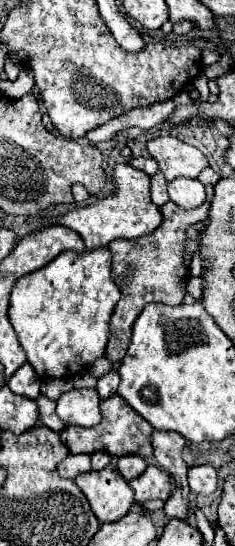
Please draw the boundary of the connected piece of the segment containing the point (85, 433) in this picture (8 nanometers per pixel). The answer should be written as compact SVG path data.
M111 396L107 400L101 400L101 422L93 428L81 428L81 426L67 426L61 432L61 440L69 446L71 454L91 454L95 452L109 452L111 456L127 456L127 454L137 454L137 456L149 456L153 452L151 448L151 432L153 426L149 426L129 404L119 396Z

